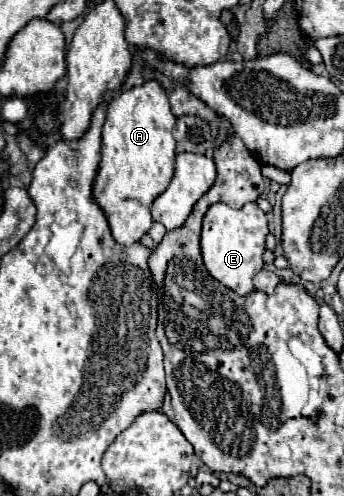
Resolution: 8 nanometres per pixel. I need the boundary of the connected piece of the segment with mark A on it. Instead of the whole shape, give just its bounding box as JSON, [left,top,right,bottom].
[95,80,175,246]

